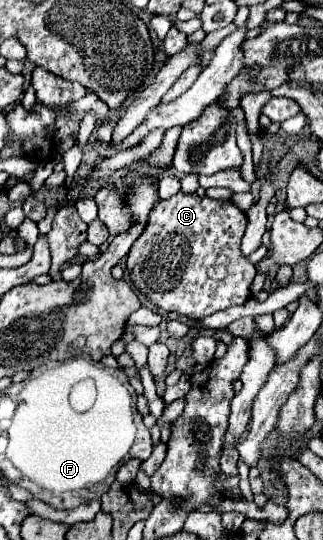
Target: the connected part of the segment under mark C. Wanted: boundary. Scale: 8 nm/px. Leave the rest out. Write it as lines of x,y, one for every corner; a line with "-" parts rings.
176,193
150,211
148,225
126,257
126,267
136,289
146,295
156,307
176,313
182,319
204,319
234,305
244,305
250,299
250,285
256,269
240,253
240,243
248,227
246,215
232,201
214,201
198,193

